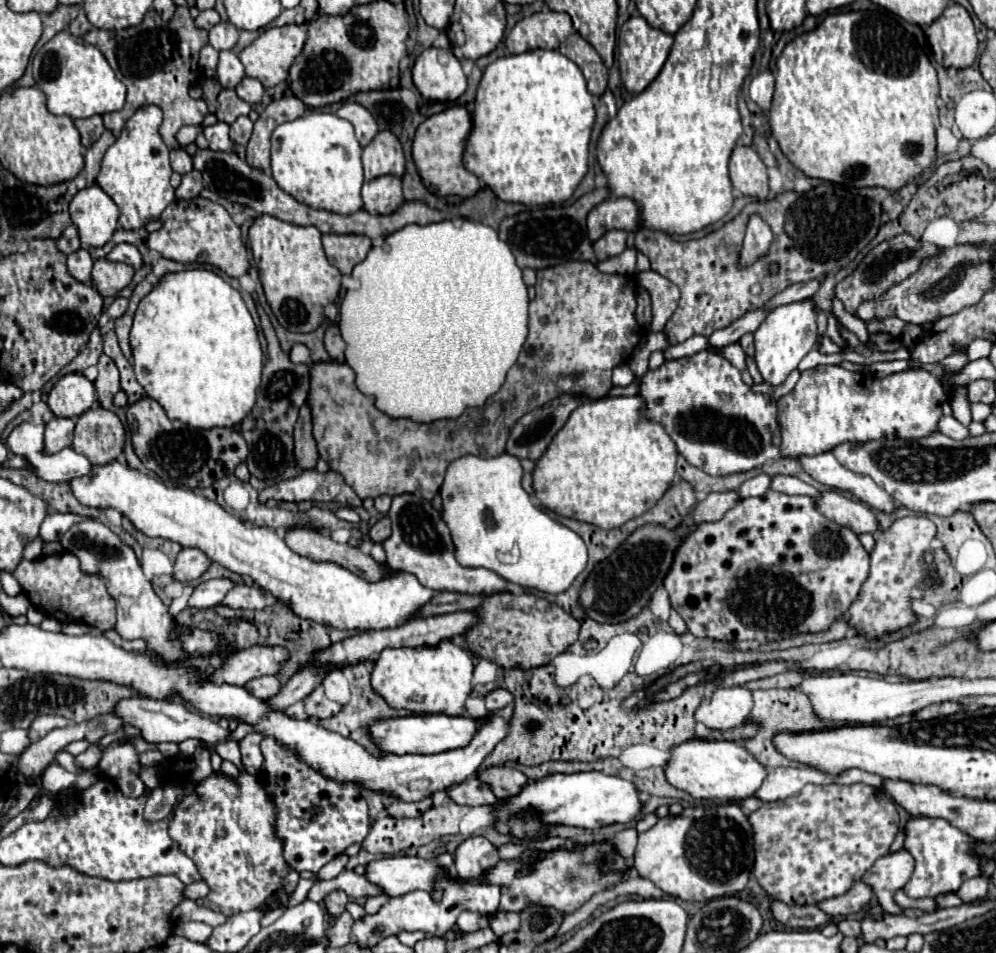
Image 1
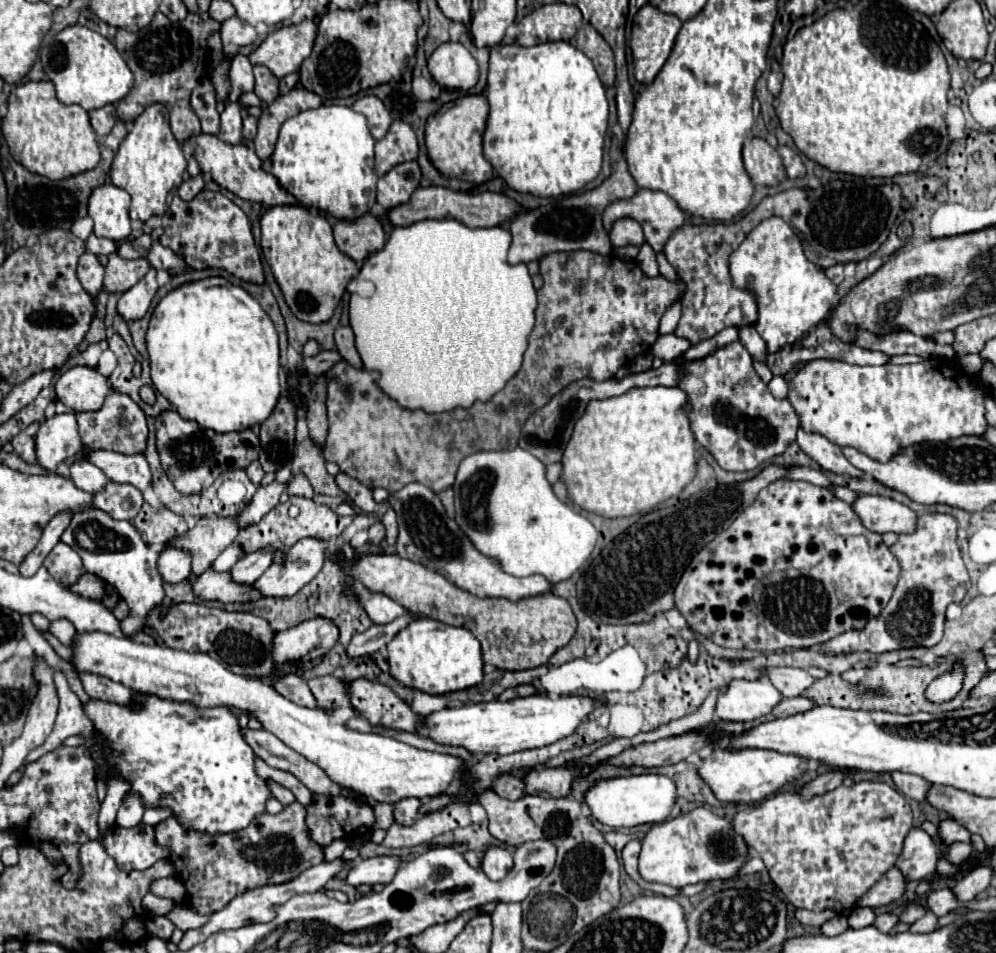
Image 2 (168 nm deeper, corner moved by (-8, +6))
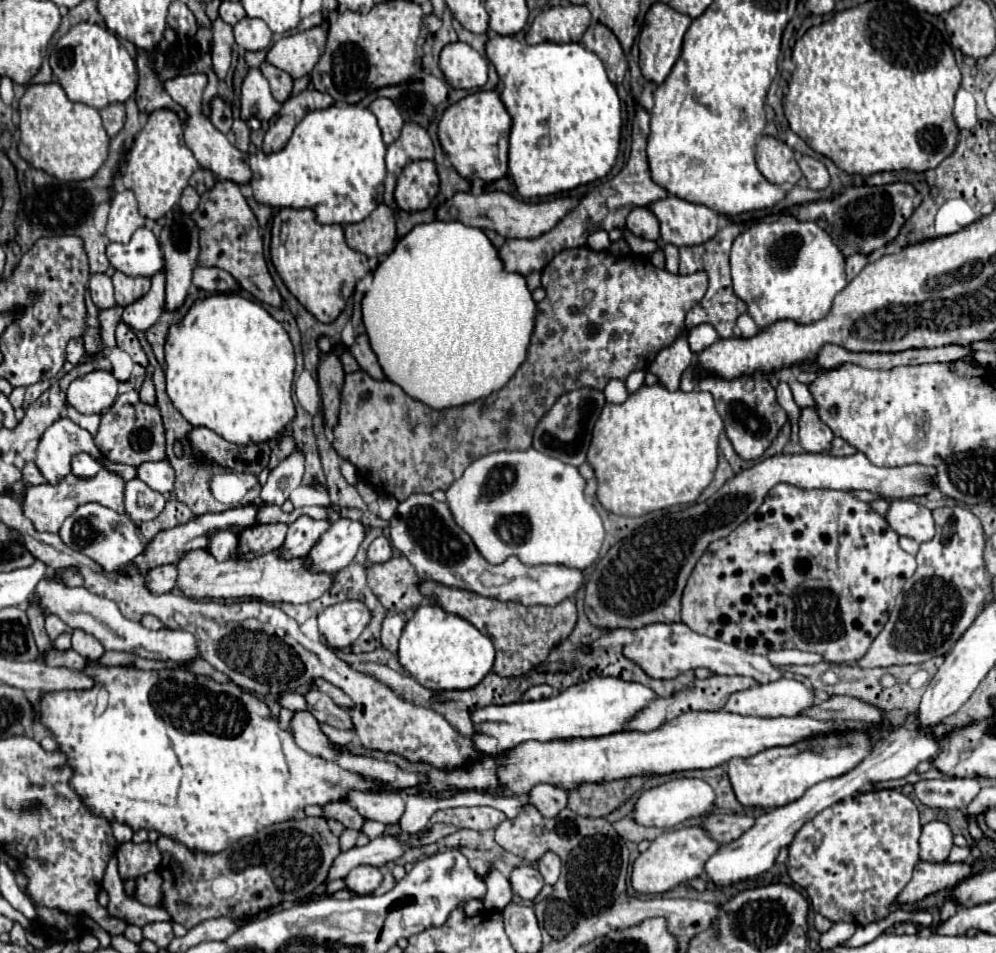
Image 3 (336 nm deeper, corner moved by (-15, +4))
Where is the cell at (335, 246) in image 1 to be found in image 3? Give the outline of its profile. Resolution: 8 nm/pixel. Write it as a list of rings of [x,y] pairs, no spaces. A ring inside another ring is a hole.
[[[381,203],[361,223],[345,225],[345,239],[351,249],[365,253],[367,257],[391,253],[397,243],[393,211],[385,203]]]

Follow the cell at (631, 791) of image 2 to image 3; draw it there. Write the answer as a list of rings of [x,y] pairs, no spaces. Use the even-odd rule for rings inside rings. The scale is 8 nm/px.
[[[679,777],[645,791],[635,805],[635,821],[645,827],[675,827],[689,817],[707,815],[715,807],[715,791],[703,779]]]

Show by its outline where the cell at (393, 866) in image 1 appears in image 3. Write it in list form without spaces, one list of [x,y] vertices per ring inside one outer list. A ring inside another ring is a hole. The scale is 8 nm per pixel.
[[[355,867],[347,877],[345,877],[345,885],[349,891],[357,893],[357,895],[369,895],[373,893],[383,881],[383,873],[381,869],[371,869],[371,867]]]

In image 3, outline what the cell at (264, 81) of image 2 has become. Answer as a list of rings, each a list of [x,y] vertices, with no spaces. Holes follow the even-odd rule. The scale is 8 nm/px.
[[[263,63],[261,65],[261,73],[265,75],[265,79],[269,81],[271,85],[271,91],[273,91],[273,97],[279,101],[279,103],[285,103],[291,95],[291,89],[293,89],[293,79],[289,73],[285,73],[283,69],[279,67],[273,67],[271,63]]]

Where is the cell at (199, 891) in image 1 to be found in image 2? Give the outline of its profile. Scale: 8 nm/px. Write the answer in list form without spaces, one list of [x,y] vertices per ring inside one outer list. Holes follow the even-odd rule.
[[[172,877],[172,879],[158,879],[156,883],[152,883],[150,891],[158,897],[168,897],[168,899],[174,899],[174,901],[184,901],[188,891],[186,891],[186,885],[178,879],[178,877]]]

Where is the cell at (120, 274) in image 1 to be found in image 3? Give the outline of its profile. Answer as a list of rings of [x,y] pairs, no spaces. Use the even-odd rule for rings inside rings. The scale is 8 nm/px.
[[[115,271],[113,285],[115,285],[117,305],[127,307],[127,305],[135,303],[137,299],[141,299],[149,291],[151,279],[147,279],[147,277],[127,277],[127,275]]]

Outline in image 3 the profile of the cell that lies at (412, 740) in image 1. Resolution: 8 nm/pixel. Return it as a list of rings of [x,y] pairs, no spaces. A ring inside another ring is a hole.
[[[593,677],[577,683],[549,699],[519,701],[515,705],[489,705],[473,713],[473,723],[479,735],[493,735],[499,741],[499,751],[507,751],[529,739],[553,741],[571,737],[601,737],[611,735],[635,719],[635,715],[657,699],[657,693],[641,683],[623,681],[621,677]]]

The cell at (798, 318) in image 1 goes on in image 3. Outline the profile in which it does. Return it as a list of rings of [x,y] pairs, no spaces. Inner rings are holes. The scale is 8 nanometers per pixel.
[[[781,213],[769,223],[755,223],[737,235],[731,247],[731,277],[735,295],[747,303],[747,313],[753,317],[759,329],[765,329],[769,323],[781,319],[813,323],[829,313],[835,295],[847,285],[845,257],[833,243],[831,235],[817,223],[799,221],[791,213]]]

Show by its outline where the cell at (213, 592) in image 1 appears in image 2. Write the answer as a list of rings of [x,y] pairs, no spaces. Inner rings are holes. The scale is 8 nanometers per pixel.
[[[266,547],[262,551],[256,551],[240,559],[236,565],[232,565],[232,569],[228,571],[232,575],[232,581],[252,585],[272,565],[272,551],[274,547]]]

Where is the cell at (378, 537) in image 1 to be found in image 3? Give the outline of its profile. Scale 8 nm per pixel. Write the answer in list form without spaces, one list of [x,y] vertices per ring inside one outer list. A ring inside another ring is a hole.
[[[381,535],[381,537],[377,537],[369,545],[369,549],[367,549],[367,561],[375,565],[375,563],[385,563],[389,559],[391,559],[391,543]]]

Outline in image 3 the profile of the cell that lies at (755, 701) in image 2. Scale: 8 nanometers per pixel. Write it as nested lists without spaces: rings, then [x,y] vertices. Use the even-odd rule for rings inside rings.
[[[781,677],[767,685],[753,685],[751,689],[733,693],[723,709],[729,713],[755,717],[791,717],[801,715],[813,703],[813,687]]]

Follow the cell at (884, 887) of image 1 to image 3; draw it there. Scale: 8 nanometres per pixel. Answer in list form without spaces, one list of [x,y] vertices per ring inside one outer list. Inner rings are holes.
[[[931,821],[923,825],[921,833],[921,859],[941,863],[953,847],[953,831],[945,821]]]

